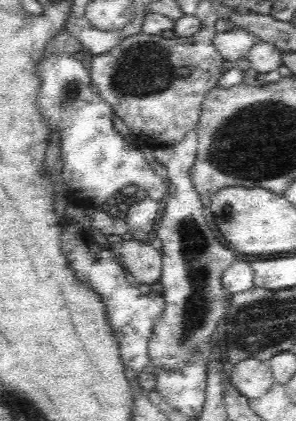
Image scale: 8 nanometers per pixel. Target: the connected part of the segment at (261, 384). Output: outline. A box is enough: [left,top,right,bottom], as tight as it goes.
[227,359,274,399]

